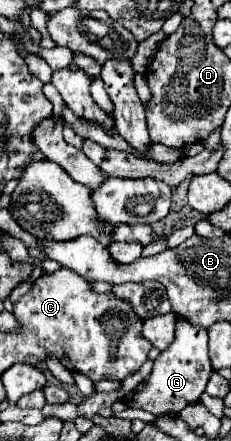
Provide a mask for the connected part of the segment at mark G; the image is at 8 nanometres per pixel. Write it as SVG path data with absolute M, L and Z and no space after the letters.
M177 316L173 344L167 350L163 350L153 362L153 370L145 378L145 386L131 396L129 404L131 408L141 408L155 416L179 414L187 404L199 402L211 374L213 366L207 356L207 330L203 326L193 326L185 322L185 318Z

